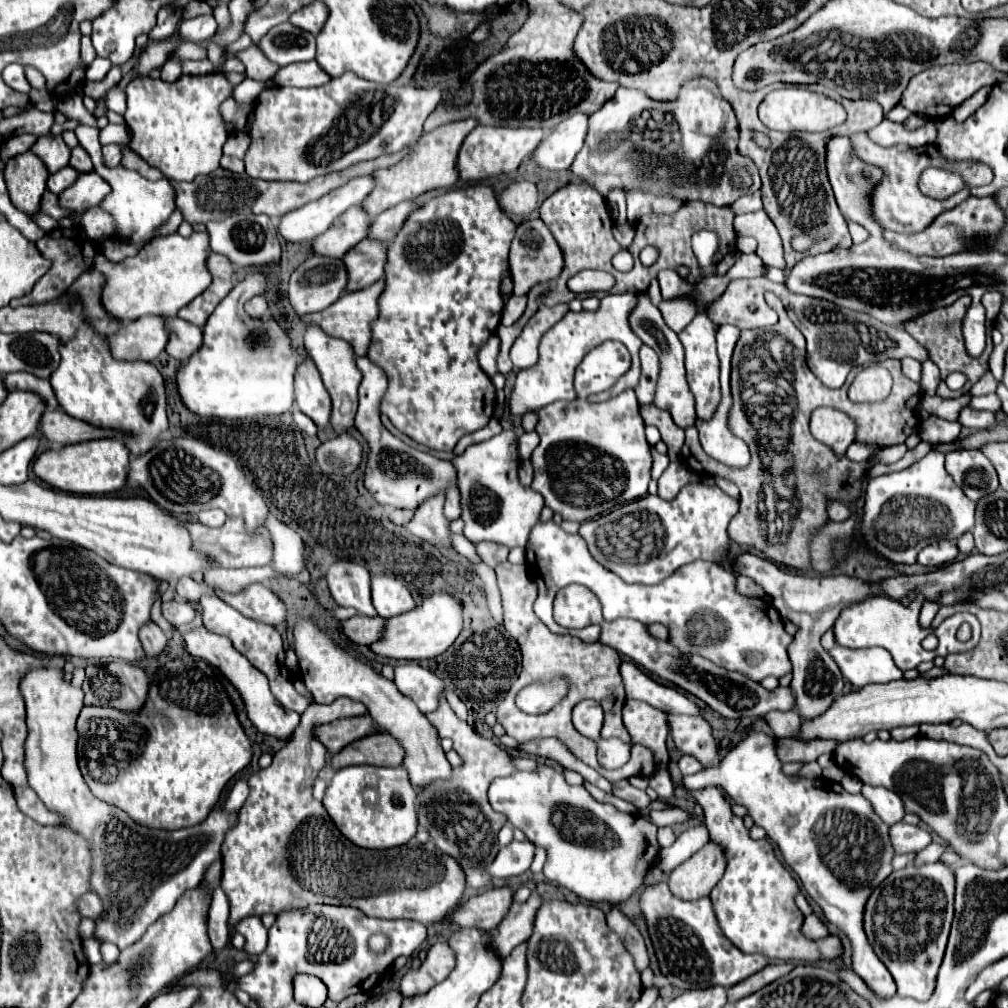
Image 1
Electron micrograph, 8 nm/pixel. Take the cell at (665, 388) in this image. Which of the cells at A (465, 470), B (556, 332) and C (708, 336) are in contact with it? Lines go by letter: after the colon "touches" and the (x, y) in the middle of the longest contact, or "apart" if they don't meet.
A: apart
B: touches (629, 324)
C: touches (685, 375)

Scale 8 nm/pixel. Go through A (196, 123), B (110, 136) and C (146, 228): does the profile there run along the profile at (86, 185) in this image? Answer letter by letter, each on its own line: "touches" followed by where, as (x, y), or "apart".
A: apart
B: apart
C: touches (106, 181)

